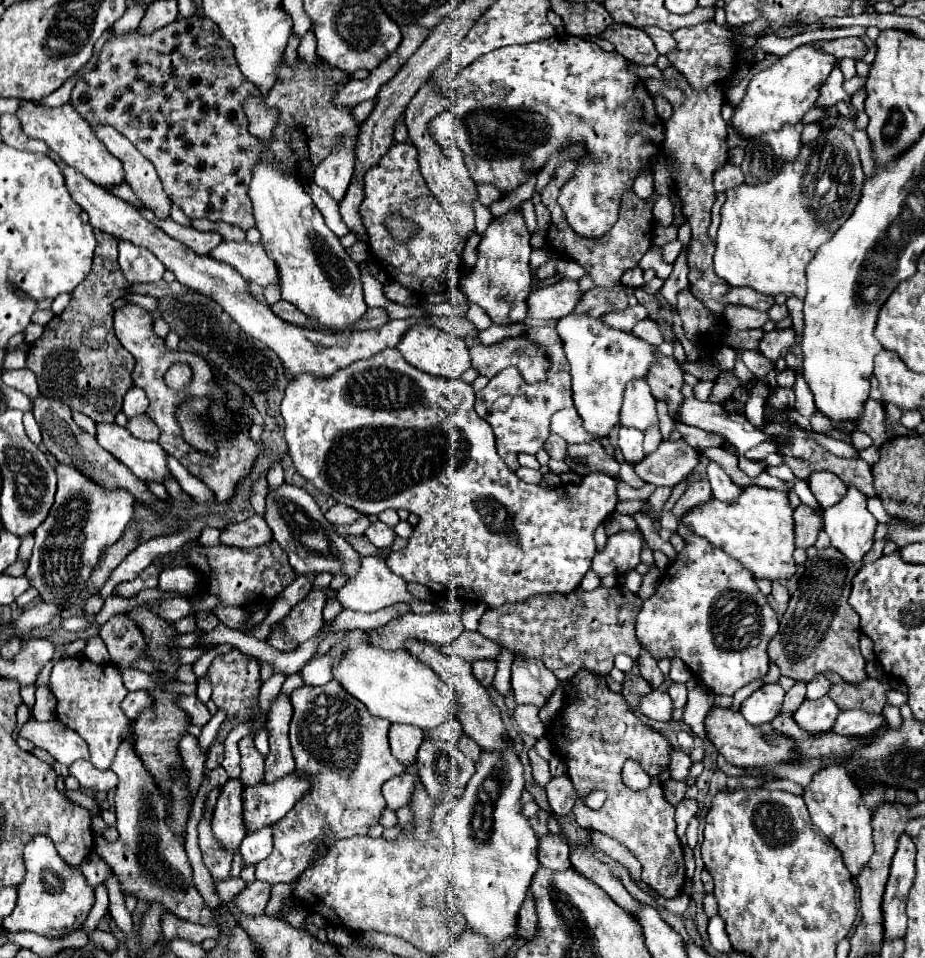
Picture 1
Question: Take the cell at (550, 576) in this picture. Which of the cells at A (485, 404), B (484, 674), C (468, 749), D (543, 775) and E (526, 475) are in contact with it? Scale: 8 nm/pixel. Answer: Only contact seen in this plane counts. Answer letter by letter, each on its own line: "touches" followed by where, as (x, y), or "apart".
A: touches (494, 435)
B: apart
C: apart
D: apart
E: touches (525, 481)

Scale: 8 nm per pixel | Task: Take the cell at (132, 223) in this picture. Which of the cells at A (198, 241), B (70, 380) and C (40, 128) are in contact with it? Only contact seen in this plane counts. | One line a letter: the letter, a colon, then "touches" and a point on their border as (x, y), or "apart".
A: touches (170, 235)
B: touches (106, 232)
C: touches (79, 171)

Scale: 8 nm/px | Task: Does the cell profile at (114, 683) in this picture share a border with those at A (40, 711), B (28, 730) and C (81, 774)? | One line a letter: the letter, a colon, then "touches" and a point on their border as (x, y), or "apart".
A: touches (51, 691)
B: touches (76, 733)
C: touches (97, 767)

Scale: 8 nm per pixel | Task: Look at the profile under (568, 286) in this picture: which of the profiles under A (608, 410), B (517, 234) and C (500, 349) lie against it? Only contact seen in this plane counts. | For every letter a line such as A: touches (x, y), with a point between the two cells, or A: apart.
A: touches (563, 317)
B: touches (526, 303)
C: apart

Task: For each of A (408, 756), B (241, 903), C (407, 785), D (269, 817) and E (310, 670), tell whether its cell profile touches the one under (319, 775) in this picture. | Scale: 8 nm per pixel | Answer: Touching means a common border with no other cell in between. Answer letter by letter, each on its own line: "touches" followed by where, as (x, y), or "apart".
A: touches (391, 751)
B: touches (263, 881)
C: touches (389, 779)
D: touches (300, 798)
E: touches (318, 685)

